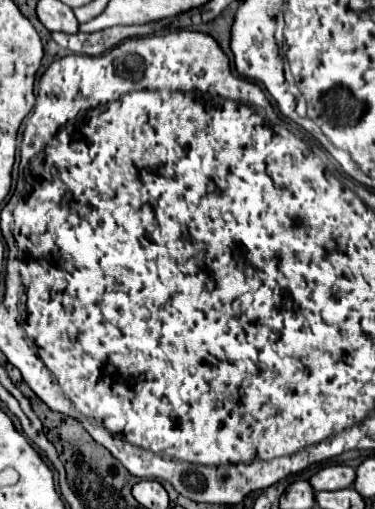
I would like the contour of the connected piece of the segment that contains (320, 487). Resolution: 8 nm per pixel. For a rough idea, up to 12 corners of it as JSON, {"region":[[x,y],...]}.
{"region":[[330,465],[312,475],[314,491],[338,491],[354,483],[348,465]]}

